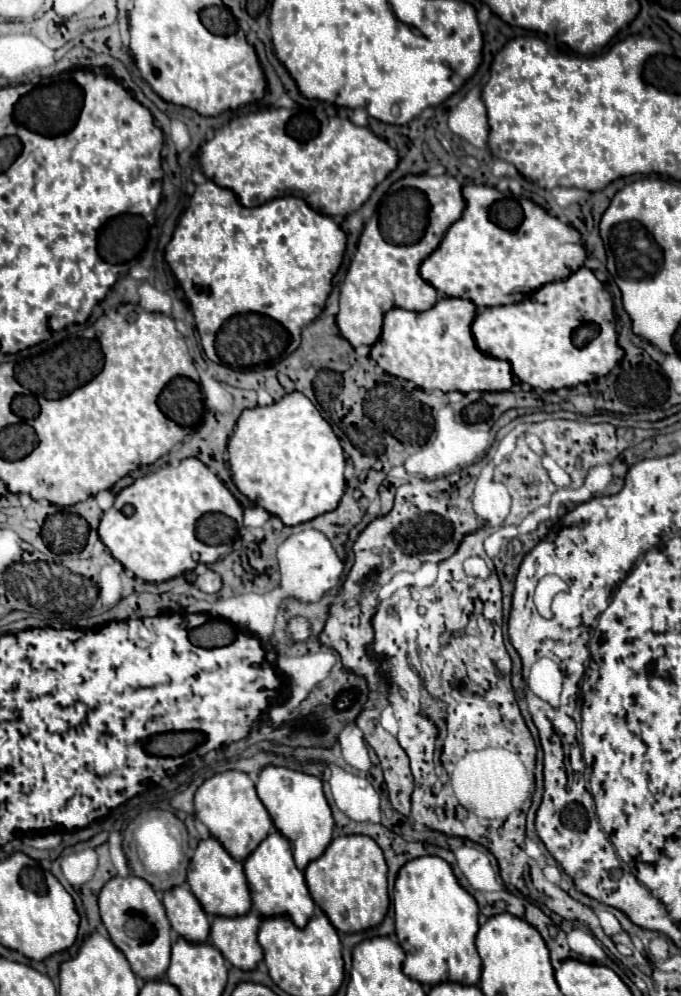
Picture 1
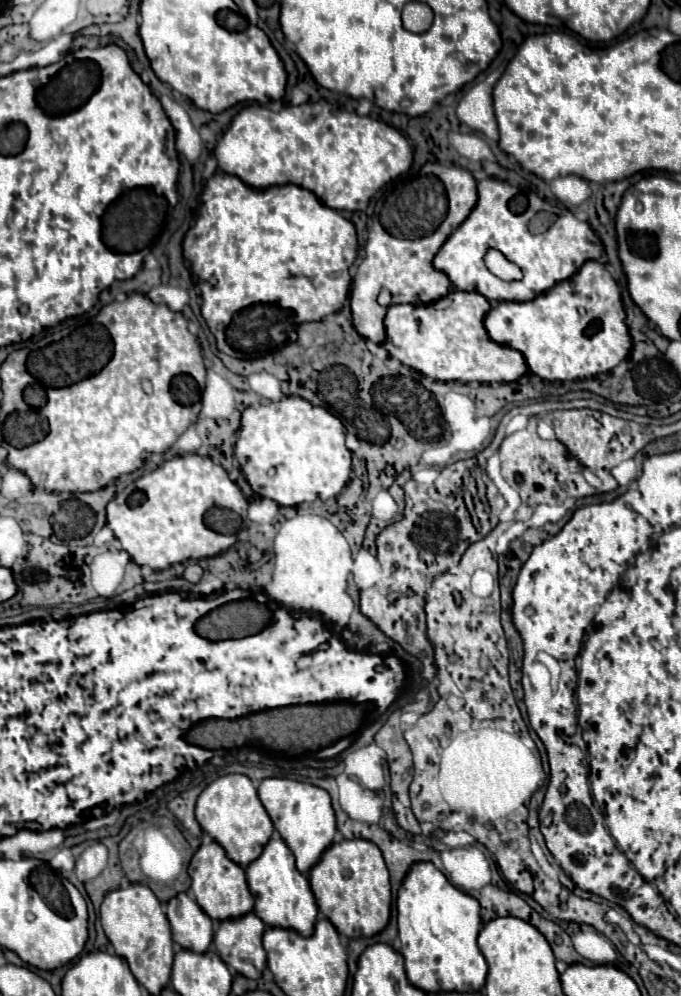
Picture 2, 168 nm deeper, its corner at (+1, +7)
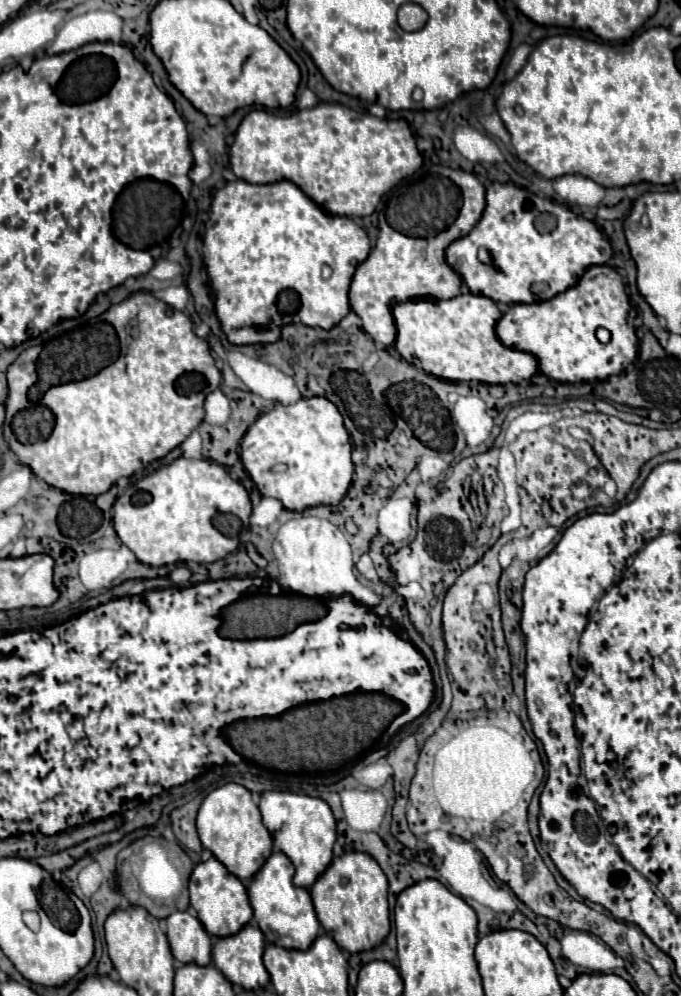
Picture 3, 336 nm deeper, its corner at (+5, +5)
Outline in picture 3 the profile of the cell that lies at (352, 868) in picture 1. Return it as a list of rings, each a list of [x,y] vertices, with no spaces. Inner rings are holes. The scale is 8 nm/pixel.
[[[350,851],[334,857],[330,867],[310,887],[316,915],[338,947],[348,953],[362,953],[378,947],[390,933],[388,879],[380,865],[366,853]]]

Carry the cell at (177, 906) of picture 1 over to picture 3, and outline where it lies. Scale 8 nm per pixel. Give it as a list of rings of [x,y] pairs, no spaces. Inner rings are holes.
[[[174,911],[168,919],[168,943],[172,949],[172,955],[180,963],[212,963],[210,947],[212,937],[206,933],[202,923],[188,911]]]

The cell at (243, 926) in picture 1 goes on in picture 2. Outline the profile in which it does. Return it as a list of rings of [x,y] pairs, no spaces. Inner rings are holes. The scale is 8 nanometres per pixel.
[[[250,911],[236,919],[224,919],[214,933],[214,949],[222,961],[250,979],[258,979],[266,967],[262,933],[266,925]]]

